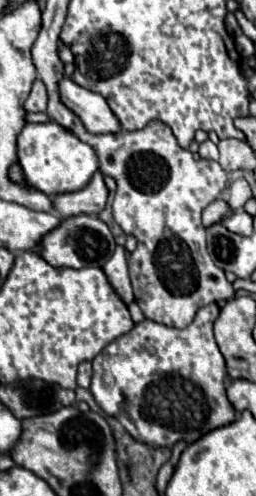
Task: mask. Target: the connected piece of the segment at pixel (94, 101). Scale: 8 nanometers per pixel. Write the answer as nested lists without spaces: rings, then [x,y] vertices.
[[[67,76],[59,80],[59,98],[61,98],[61,104],[65,104],[91,134],[107,134],[107,132],[121,130],[105,98],[101,94],[81,88]]]

